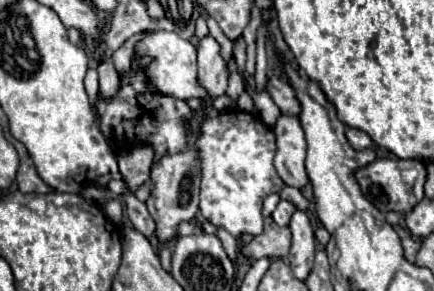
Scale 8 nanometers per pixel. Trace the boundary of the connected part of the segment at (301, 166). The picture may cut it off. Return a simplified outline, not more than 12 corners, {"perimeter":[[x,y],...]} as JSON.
{"perimeter":[[281,114],[275,168],[285,184],[301,188],[305,132],[293,114]]}

